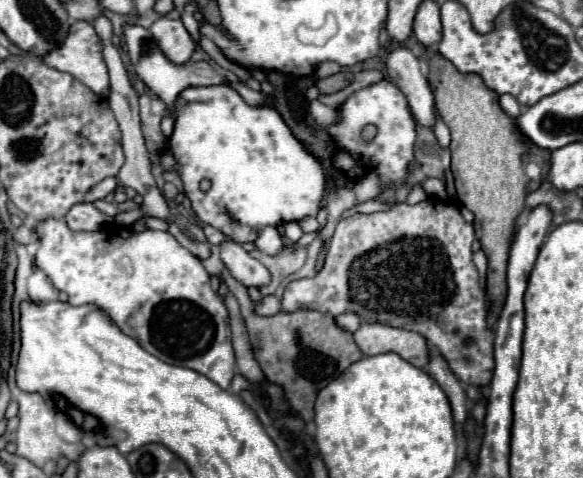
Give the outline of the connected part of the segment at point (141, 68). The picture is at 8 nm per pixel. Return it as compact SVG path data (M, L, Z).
M129 23L123 27L123 35L125 35L125 45L131 57L131 63L135 67L135 73L139 75L139 79L153 89L169 107L175 103L177 95L187 89L187 87L199 87L199 85L221 85L223 77L205 61L193 63L193 65L175 65L171 63L163 51L157 47L157 43L151 39L149 31L137 23Z

